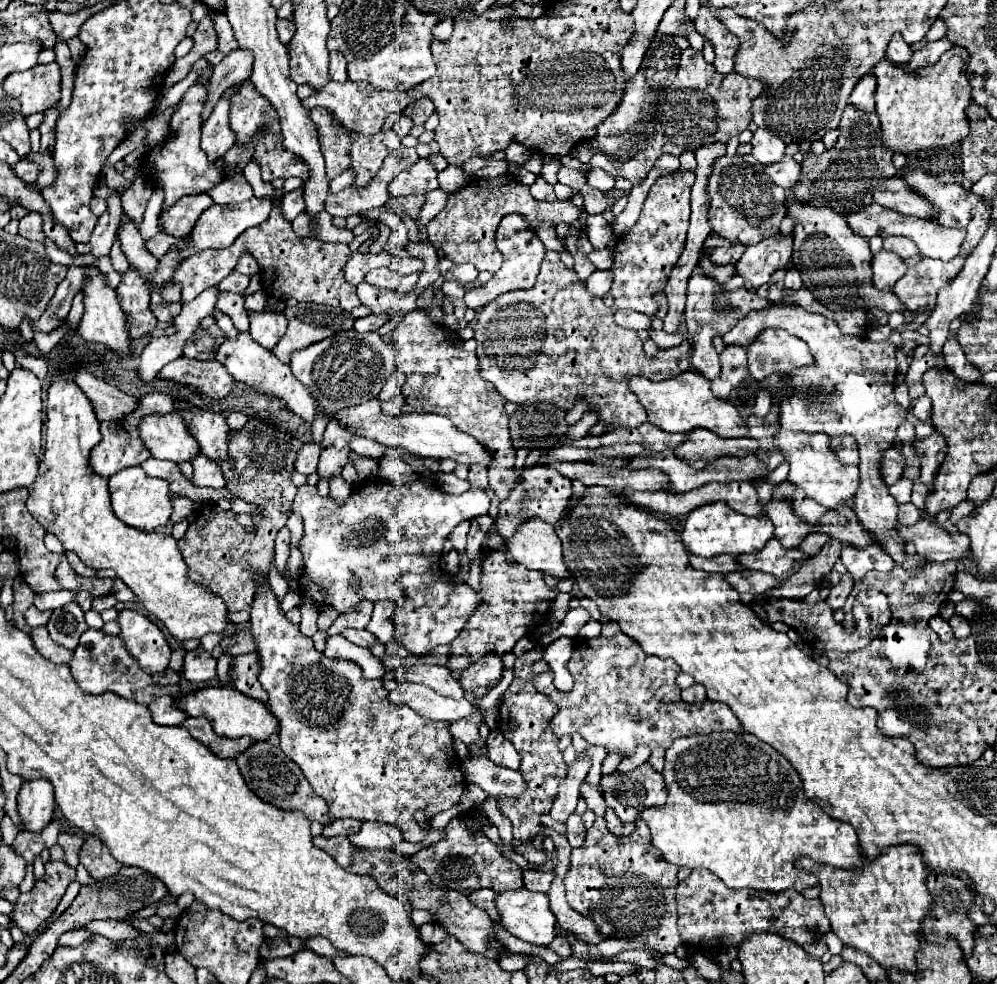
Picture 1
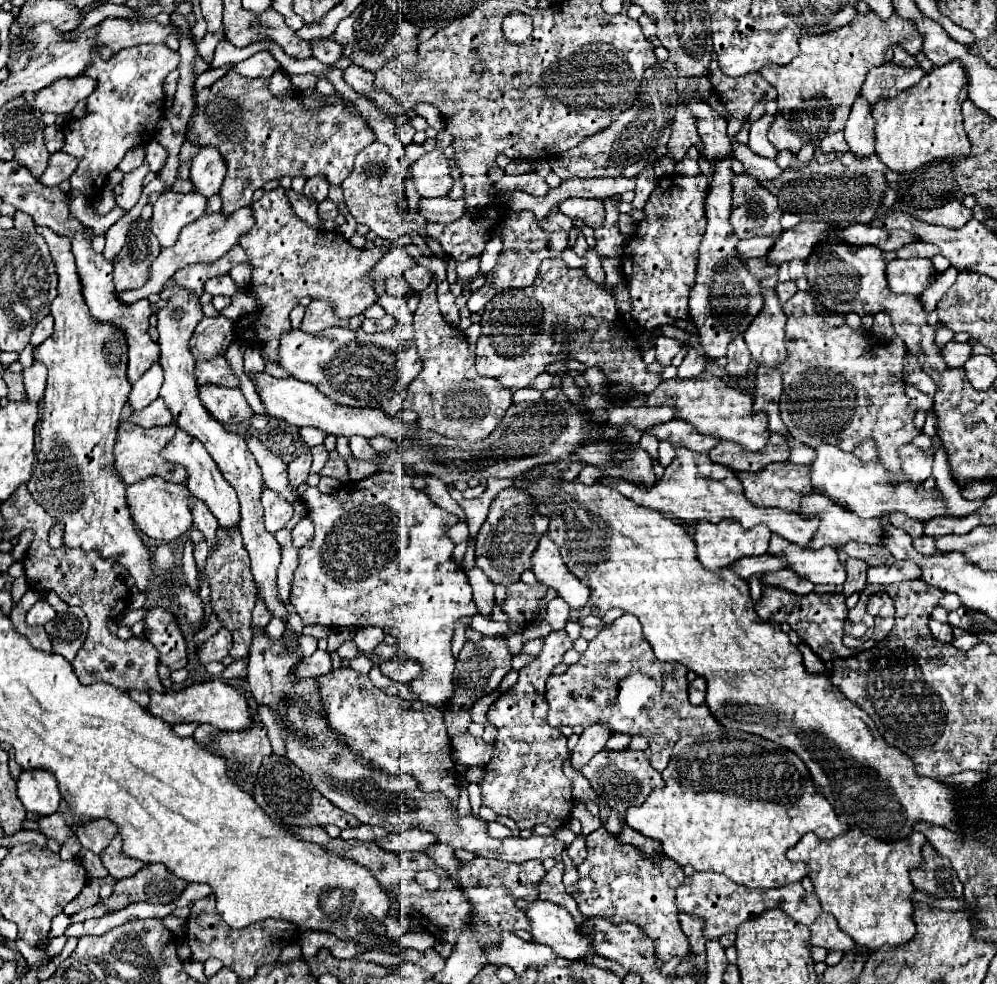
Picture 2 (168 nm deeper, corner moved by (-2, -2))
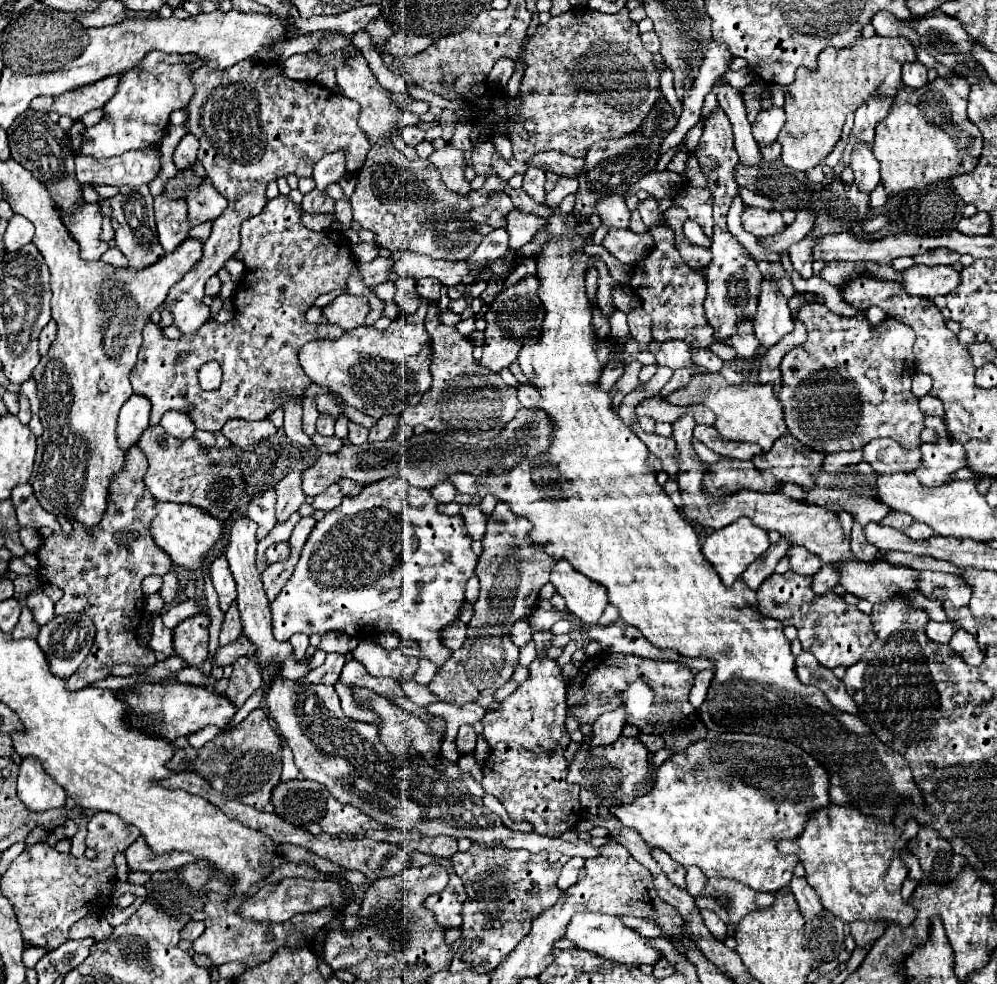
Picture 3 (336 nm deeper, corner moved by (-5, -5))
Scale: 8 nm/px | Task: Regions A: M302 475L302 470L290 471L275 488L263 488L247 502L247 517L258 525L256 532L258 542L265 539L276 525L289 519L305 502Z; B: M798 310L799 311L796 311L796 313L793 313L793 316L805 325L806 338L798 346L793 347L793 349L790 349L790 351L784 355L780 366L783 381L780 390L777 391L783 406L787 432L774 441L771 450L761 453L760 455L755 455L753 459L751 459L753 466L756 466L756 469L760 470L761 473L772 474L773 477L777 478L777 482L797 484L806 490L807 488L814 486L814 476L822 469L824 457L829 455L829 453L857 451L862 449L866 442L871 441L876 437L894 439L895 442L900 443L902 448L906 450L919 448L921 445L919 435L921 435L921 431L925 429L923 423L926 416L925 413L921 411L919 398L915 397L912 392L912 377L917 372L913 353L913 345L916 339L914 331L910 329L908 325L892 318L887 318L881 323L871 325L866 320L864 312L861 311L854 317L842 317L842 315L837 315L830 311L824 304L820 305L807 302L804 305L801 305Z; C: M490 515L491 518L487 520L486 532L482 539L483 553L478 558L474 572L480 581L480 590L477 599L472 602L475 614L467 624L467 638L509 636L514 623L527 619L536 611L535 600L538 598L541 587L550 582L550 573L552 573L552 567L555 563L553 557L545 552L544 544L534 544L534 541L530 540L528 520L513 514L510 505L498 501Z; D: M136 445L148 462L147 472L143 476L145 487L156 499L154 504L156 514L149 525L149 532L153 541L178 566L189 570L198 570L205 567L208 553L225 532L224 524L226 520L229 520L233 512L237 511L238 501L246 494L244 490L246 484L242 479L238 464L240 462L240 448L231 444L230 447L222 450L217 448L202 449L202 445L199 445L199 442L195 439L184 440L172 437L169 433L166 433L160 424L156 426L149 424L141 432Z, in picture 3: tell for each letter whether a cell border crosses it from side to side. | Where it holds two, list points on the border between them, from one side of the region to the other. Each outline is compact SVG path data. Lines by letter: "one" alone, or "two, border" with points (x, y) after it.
A: two, border (275, 488), (275, 518), (278, 523)
B: two, border (787, 432), (803, 444), (817, 449), (824, 456)
C: one
D: two, border (155, 500), (173, 500), (195, 504), (224, 523)

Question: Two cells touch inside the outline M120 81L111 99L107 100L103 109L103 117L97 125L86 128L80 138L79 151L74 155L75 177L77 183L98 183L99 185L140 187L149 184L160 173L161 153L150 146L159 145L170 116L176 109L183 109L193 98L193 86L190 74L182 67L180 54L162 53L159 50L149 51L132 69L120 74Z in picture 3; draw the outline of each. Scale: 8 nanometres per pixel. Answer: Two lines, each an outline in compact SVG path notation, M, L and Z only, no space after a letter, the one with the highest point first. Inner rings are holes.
M149 51L137 65L119 76L116 93L102 107L101 121L83 132L78 154L99 160L159 145L170 123L169 115L176 109L182 110L193 98L190 74L182 67L180 54Z
M151 148L125 151L122 155L99 160L76 153L74 155L75 177L79 184L98 183L119 188L123 186L140 187L141 184L149 184L156 179L160 173L160 158L160 151Z

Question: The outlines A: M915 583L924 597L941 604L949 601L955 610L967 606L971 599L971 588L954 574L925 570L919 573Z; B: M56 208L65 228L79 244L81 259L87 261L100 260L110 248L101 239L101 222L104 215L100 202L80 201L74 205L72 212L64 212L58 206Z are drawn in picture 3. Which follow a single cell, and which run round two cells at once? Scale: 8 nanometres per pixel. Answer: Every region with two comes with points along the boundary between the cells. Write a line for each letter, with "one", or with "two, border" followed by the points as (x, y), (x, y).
A: one
B: one

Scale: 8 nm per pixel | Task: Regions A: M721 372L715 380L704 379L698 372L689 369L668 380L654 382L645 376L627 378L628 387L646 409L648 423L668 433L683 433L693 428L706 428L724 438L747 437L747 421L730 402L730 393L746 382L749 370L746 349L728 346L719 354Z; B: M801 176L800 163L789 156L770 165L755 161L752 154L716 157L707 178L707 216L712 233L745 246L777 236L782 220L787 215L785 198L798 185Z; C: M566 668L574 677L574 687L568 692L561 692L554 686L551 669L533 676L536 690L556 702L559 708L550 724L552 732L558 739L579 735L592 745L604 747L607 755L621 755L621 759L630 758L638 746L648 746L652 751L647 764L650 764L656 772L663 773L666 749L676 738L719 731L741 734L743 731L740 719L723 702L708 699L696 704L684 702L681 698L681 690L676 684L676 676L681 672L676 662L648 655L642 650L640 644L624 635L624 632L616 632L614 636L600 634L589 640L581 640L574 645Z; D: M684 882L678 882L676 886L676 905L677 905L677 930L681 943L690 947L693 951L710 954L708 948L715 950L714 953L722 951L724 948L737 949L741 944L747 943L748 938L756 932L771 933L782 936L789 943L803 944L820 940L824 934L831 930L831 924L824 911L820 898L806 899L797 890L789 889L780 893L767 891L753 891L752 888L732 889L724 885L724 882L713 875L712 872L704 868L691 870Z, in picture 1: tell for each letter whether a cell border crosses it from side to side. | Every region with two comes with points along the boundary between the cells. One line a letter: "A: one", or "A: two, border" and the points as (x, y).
A: two, border (711, 381), (711, 391), (719, 399), (729, 400)
B: two, border (765, 165), (765, 171), (770, 178), (789, 190)
C: one
D: one

